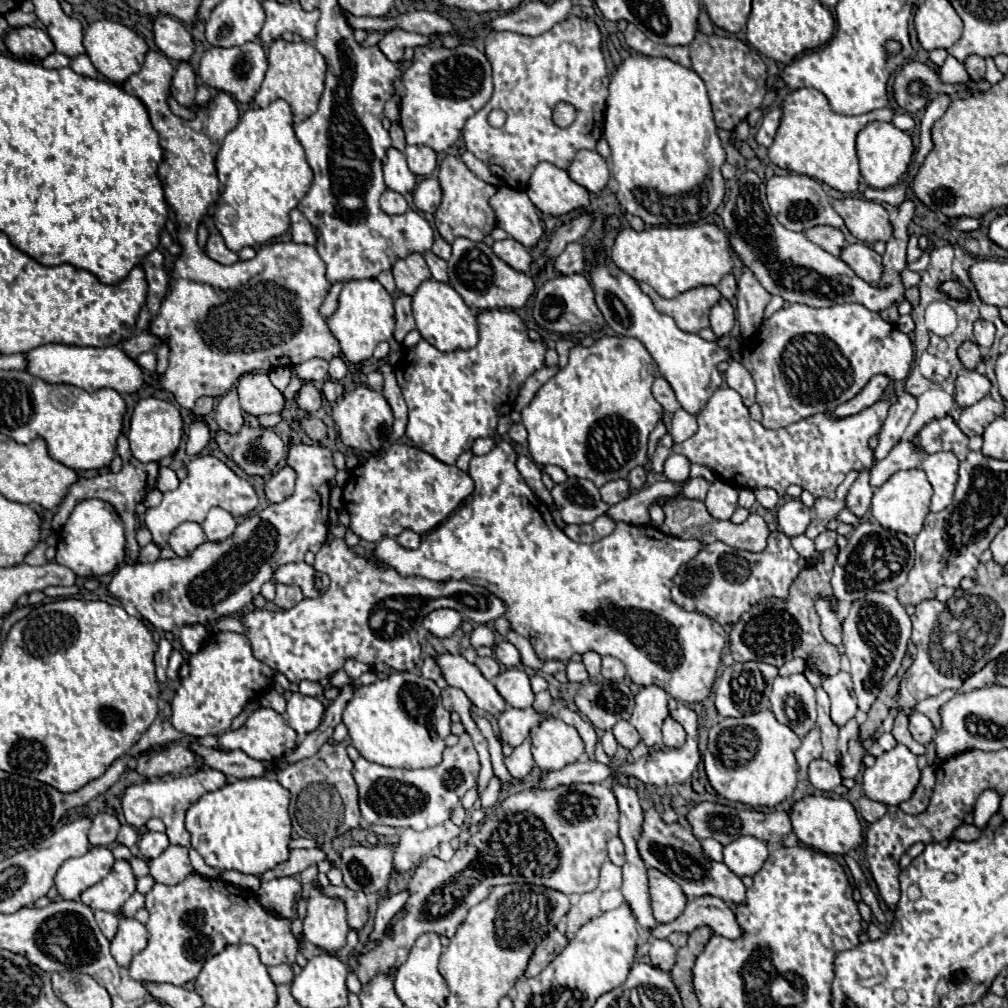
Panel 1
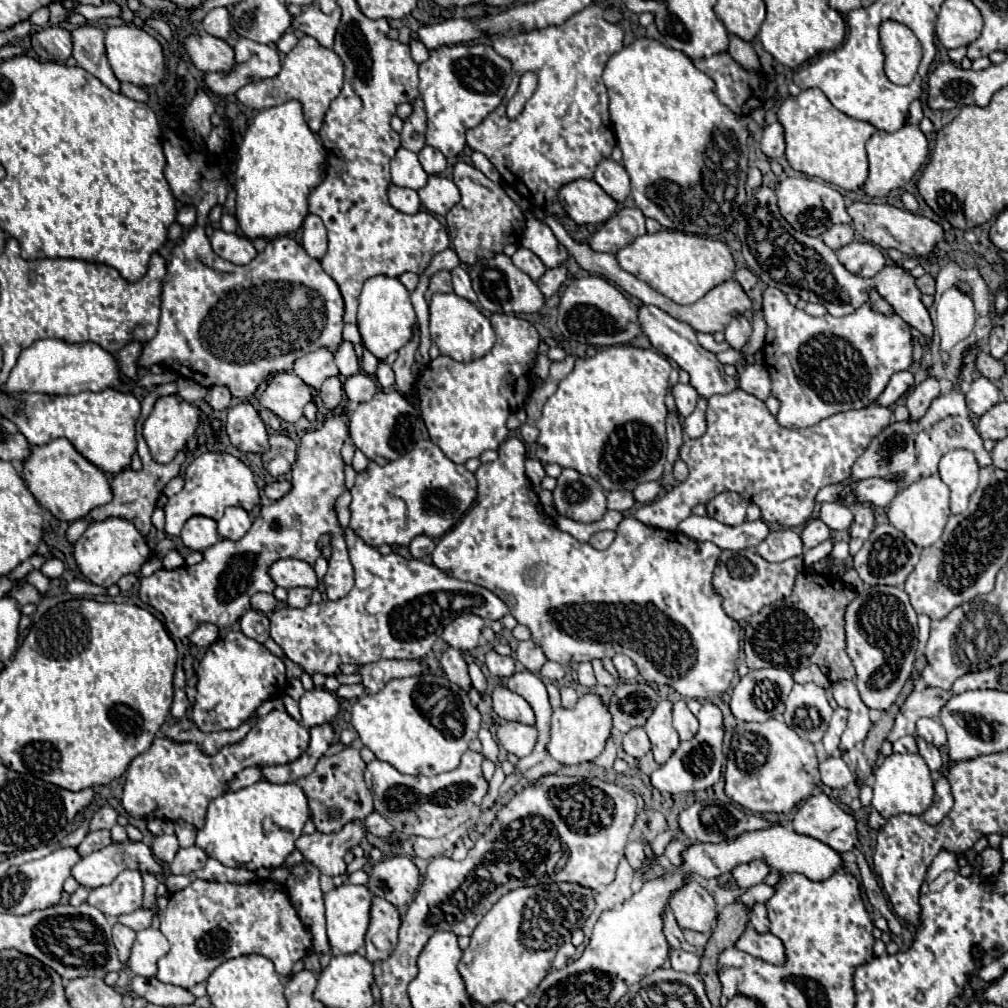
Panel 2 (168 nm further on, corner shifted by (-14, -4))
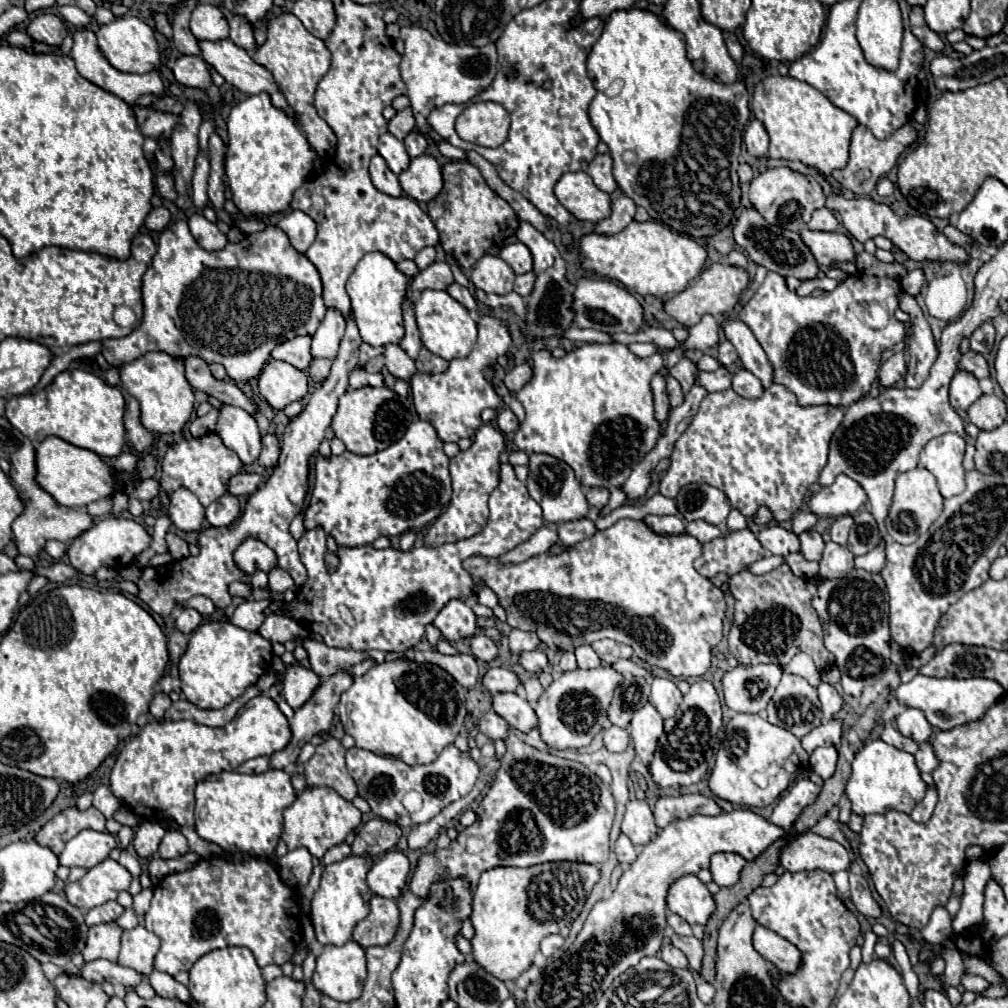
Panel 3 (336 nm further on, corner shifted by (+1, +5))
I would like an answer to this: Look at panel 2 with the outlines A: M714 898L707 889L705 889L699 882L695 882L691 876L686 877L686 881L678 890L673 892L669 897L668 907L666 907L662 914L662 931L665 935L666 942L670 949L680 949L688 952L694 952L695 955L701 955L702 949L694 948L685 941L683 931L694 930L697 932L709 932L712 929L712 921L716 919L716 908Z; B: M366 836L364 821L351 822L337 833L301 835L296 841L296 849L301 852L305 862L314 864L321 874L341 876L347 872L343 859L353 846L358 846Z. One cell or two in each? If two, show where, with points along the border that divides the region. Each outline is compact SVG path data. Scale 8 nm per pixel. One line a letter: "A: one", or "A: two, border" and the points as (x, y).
A: two, border (669, 906), (676, 924), (682, 931)
B: one

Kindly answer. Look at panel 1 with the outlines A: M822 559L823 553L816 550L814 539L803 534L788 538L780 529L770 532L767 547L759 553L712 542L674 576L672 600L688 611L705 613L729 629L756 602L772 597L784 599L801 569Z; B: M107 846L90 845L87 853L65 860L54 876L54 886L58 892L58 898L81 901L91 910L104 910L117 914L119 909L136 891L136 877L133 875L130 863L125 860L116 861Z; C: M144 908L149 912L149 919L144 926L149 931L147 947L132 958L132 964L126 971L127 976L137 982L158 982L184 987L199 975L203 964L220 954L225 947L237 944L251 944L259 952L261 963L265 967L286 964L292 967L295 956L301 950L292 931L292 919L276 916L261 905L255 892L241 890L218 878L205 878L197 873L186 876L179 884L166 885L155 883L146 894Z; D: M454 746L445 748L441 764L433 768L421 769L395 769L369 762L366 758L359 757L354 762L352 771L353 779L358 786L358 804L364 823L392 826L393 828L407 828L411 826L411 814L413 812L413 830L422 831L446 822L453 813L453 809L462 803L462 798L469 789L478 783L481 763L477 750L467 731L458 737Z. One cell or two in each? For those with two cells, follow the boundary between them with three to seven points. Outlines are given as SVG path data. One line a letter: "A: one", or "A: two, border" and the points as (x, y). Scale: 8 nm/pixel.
A: two, border (790, 538), (792, 547), (802, 557), (812, 562)
B: two, border (116, 861), (101, 879), (89, 886), (79, 896), (79, 899)
C: one
D: one

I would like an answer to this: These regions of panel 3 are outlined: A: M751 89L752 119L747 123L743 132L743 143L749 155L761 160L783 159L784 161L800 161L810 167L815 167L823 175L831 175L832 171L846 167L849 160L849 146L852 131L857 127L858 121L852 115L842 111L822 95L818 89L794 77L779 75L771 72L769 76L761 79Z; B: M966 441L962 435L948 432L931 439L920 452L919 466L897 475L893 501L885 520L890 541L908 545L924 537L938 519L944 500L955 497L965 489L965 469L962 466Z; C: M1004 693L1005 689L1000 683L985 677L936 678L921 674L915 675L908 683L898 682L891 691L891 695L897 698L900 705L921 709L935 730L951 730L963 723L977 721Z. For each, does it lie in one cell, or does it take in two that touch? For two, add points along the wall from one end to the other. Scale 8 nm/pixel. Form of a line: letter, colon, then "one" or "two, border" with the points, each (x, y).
A: two, border (752, 117), (754, 116), (763, 124), (768, 135), (766, 158)
B: two, border (919, 466), (923, 466), (935, 478), (939, 493), (945, 498)
C: one

